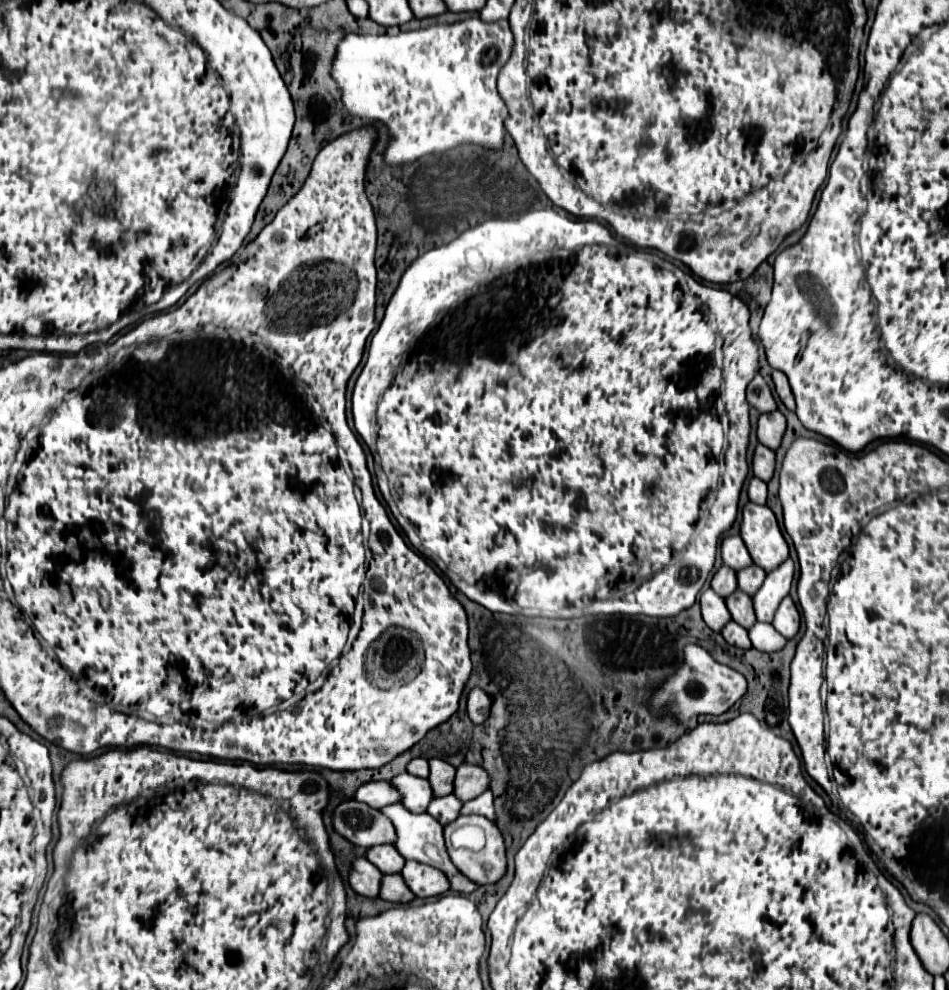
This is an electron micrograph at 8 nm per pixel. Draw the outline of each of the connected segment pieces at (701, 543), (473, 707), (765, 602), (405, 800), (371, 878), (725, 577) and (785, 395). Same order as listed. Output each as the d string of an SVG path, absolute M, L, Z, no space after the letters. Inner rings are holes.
M530 210L530 212L526 212L526 214L518 216L518 218L492 218L492 220L486 220L482 224L474 226L474 228L464 230L454 242L450 242L446 246L440 246L440 248L434 248L434 250L418 256L406 268L406 272L404 272L404 276L402 276L394 296L390 298L390 302L386 306L386 314L384 314L376 334L370 340L368 360L366 360L358 380L356 380L356 386L354 386L352 394L354 426L356 432L360 434L370 451L373 454L378 454L378 458L380 458L380 466L382 466L382 470L384 470L384 474L388 478L390 492L392 492L392 496L396 500L394 502L396 508L392 509L392 514L398 520L398 524L404 530L404 534L408 536L410 544L422 556L426 556L431 563L434 563L436 568L458 588L458 591L466 594L470 600L482 604L484 608L488 608L492 612L524 614L524 616L544 616L544 618L578 618L578 616L588 616L588 614L592 614L592 616L594 614L644 614L644 616L656 616L656 618L670 618L670 616L676 616L682 610L690 608L694 604L698 592L702 590L702 584L704 584L708 572L714 566L718 538L736 520L738 496L740 496L744 478L748 474L746 448L748 448L748 432L750 432L750 420L748 420L750 406L746 402L746 386L748 386L748 382L754 378L754 374L758 370L758 346L752 340L748 318L750 318L748 306L740 298L732 296L730 292L726 292L722 288L704 286L702 282L694 280L690 274L680 270L678 266L674 266L672 262L660 258L658 254L642 252L640 248L634 248L634 246L630 246L626 242L620 242L618 238L612 238L608 228L604 228L598 222L576 220L572 216L558 214L556 210ZM717 353L723 353L724 355L722 372L714 364L714 355ZM422 546L428 548L430 554L424 552ZM674 558L680 558L680 562L672 564Z
M472 688L468 694L468 716L474 724L480 724L490 714L490 696L482 688Z
M790 558L784 560L784 562L782 562L778 568L774 568L772 572L766 574L764 584L762 584L760 590L752 596L754 610L756 610L756 618L758 618L760 622L772 622L778 604L780 604L782 598L788 596L788 592L790 592L792 578L794 578L794 562L792 562Z
M408 772L396 774L390 784L402 794L402 806L410 812L426 812L430 800L432 800L432 788L426 778L412 776Z
M356 858L352 862L352 868L348 872L348 884L362 896L368 898L378 898L378 888L380 888L380 876L382 872L368 862L366 858Z
M722 564L716 570L716 574L714 574L714 578L712 578L710 584L716 590L716 594L720 594L722 598L726 598L726 596L730 596L738 588L736 586L736 572L732 568L728 568L726 564Z
M774 370L772 372L772 380L774 380L774 388L776 388L776 394L780 396L780 400L784 402L784 406L788 410L794 410L794 396L792 396L792 390L790 390L790 384L788 384L788 378L784 372L780 370Z

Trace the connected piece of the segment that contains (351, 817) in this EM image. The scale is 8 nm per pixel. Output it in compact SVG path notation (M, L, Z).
M356 800L340 802L332 812L334 830L354 846L370 848L376 844L394 844L396 832L390 820Z

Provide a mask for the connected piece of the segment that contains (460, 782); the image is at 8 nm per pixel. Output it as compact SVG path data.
M462 762L462 766L456 768L456 776L454 776L454 796L462 802L476 798L478 794L482 794L484 790L488 790L488 774L484 768L474 766L474 764L466 764Z

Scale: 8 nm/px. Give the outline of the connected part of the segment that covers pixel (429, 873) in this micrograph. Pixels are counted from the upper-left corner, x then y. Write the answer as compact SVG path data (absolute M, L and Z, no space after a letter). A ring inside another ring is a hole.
M406 860L400 874L402 874L406 886L420 898L438 896L450 888L450 882L446 880L446 876L428 864Z

